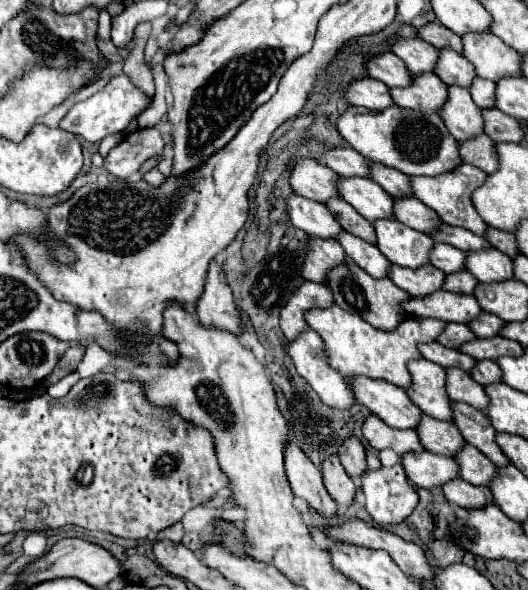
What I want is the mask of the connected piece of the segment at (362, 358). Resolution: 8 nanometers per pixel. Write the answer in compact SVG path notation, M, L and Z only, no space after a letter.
M333 305L329 309L313 309L307 311L307 323L313 331L317 331L325 341L325 351L329 355L331 367L335 367L343 377L369 377L369 379L385 379L403 389L411 387L411 373L407 371L407 363L415 359L423 359L419 345L435 343L437 337L445 331L445 323L437 319L415 319L407 317L395 331L381 331L371 327L355 313L347 313L341 307Z

